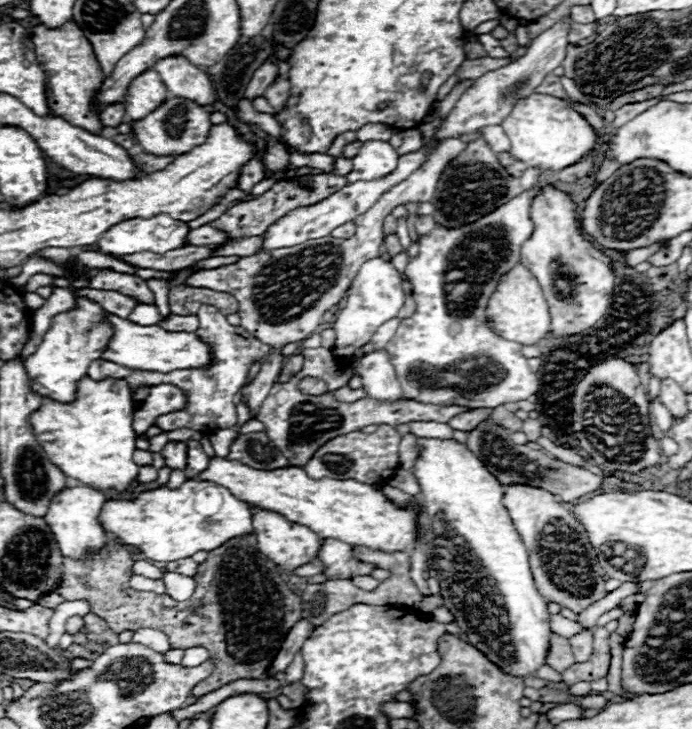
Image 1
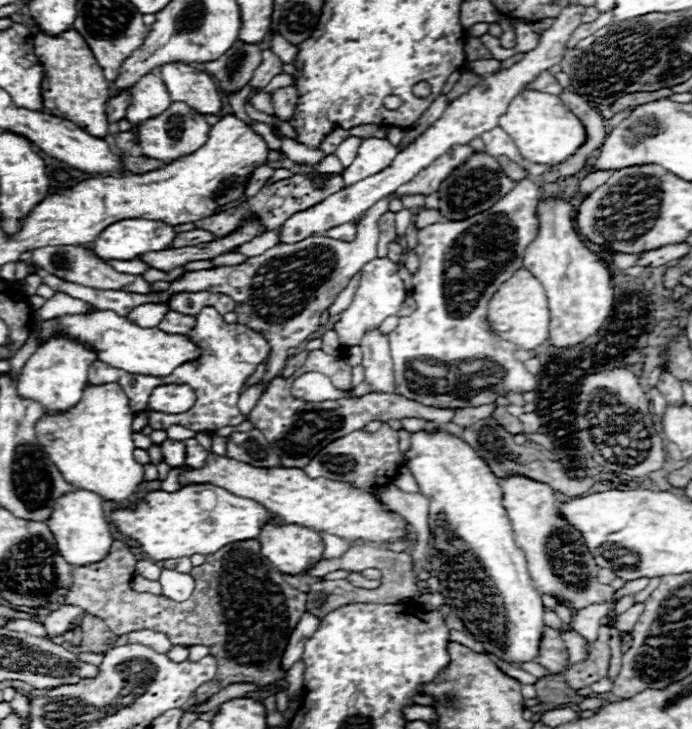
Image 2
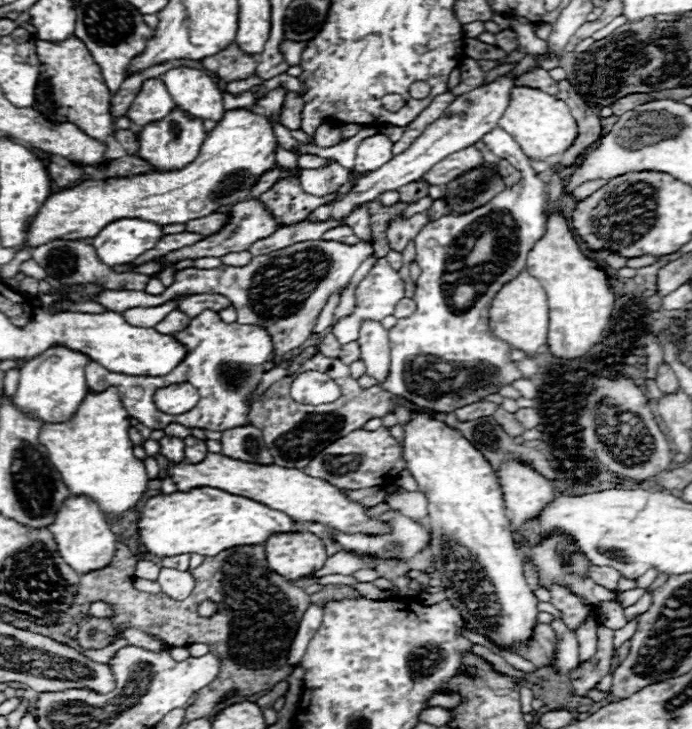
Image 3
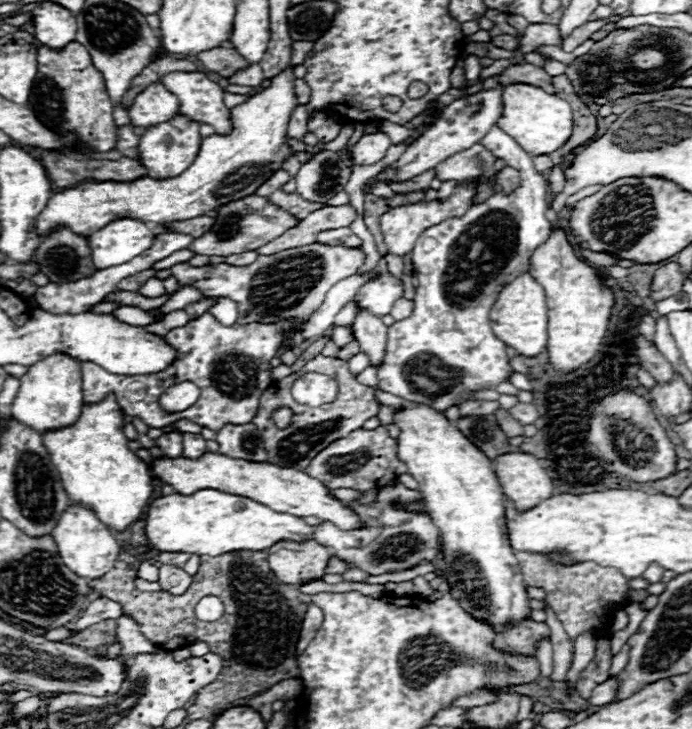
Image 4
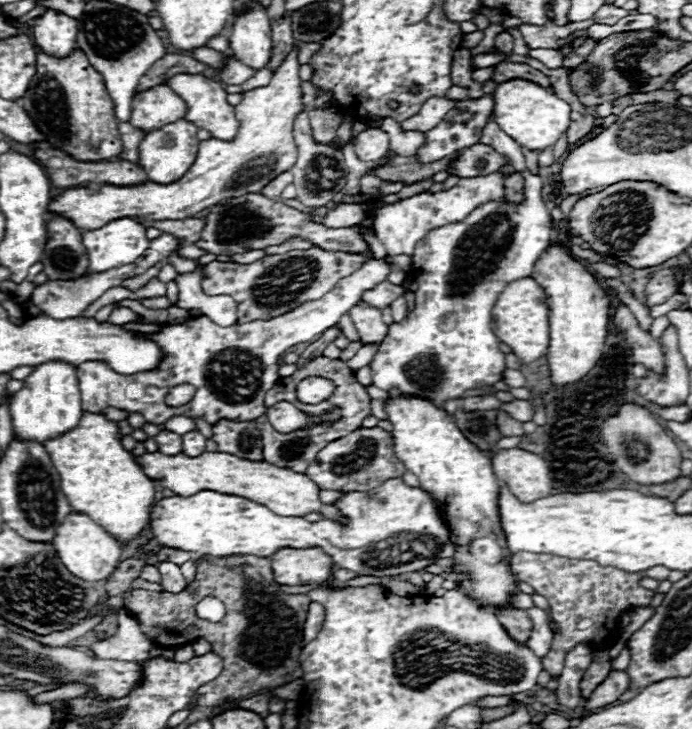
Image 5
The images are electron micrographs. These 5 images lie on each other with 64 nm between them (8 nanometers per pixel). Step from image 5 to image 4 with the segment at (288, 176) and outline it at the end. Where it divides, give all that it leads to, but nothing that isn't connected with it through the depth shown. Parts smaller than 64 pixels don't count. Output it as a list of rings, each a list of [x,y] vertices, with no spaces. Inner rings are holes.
[[[278,170],[278,172],[274,172],[264,184],[262,184],[262,188],[258,188],[258,192],[254,192],[256,196],[268,196],[270,192],[274,192],[276,188],[280,188],[280,186],[284,186],[288,182],[288,172],[284,172],[284,170]]]

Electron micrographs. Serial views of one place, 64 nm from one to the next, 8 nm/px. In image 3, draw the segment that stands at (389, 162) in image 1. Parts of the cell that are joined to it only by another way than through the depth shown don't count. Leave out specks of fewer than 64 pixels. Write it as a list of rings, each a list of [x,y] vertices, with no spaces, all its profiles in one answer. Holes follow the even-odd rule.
[[[376,134],[376,136],[364,138],[358,144],[356,162],[354,162],[354,168],[350,170],[350,178],[348,178],[348,182],[342,188],[339,188],[335,200],[342,198],[344,192],[350,190],[350,184],[352,184],[354,176],[362,176],[362,174],[374,172],[380,166],[384,166],[390,158],[392,158],[392,142],[384,134]]]

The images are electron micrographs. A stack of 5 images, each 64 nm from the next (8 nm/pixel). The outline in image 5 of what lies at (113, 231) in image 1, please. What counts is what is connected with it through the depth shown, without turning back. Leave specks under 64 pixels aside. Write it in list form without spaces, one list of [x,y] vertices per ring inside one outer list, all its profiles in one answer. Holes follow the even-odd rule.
[[[118,218],[94,232],[84,232],[82,242],[90,256],[90,272],[86,274],[130,264],[150,246],[146,226],[134,218]]]

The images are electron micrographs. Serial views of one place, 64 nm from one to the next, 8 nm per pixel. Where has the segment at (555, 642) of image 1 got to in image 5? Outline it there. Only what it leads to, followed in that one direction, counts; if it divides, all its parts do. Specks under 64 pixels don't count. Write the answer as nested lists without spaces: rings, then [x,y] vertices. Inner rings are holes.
[[[526,610],[498,612],[498,620],[510,638],[514,638],[520,644],[528,644],[528,638],[532,632],[532,620],[526,616]]]

